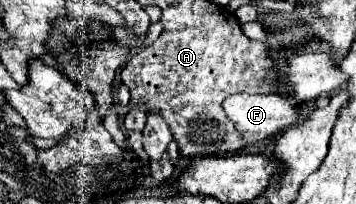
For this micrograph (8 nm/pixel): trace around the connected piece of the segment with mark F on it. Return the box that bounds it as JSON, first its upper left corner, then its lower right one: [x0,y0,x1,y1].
[224,93,302,143]

